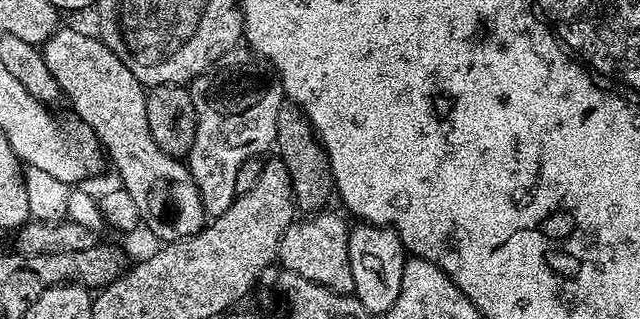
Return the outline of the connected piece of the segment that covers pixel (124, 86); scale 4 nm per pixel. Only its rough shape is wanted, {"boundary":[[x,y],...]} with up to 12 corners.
{"boundary":[[99,36],[42,52],[161,242],[206,214],[183,160],[146,123],[145,86]]}

